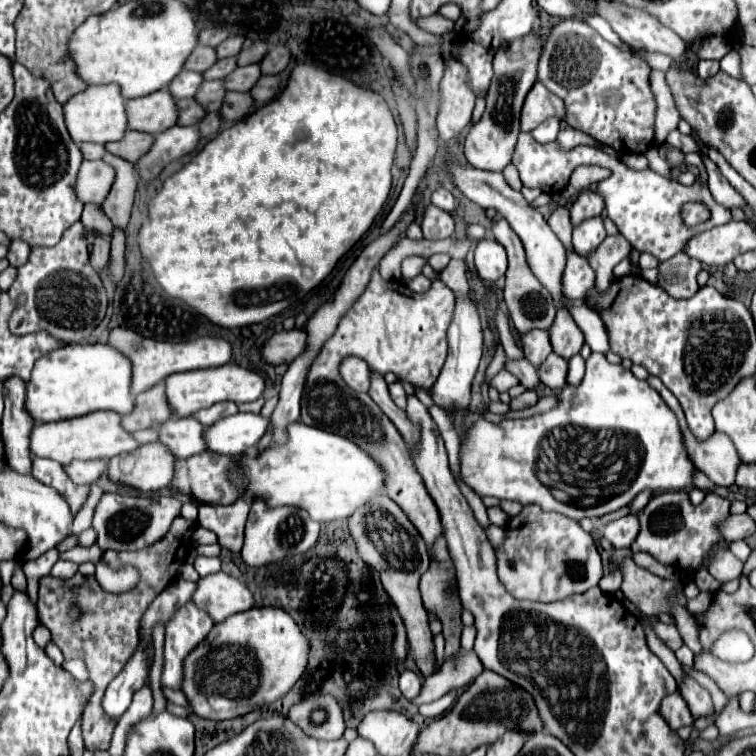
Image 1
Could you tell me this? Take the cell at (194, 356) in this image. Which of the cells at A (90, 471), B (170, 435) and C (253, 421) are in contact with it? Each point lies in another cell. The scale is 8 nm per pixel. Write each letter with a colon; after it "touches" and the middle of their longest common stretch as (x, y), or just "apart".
A: apart
B: apart
C: apart

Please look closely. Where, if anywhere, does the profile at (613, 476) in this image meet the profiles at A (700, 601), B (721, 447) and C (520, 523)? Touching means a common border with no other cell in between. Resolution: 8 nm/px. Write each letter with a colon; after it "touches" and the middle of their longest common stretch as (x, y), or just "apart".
A: apart
B: touches (676, 420)
C: touches (553, 511)

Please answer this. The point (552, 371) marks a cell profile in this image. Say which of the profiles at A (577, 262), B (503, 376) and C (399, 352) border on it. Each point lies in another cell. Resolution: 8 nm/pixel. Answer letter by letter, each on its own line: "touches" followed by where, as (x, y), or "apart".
A: apart
B: apart
C: apart

